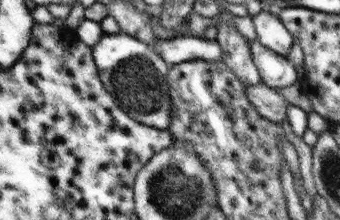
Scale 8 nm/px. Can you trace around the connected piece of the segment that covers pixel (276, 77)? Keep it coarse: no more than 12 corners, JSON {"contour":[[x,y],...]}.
{"contour":[[249,42],[263,84],[282,88],[301,81],[290,59]]}

